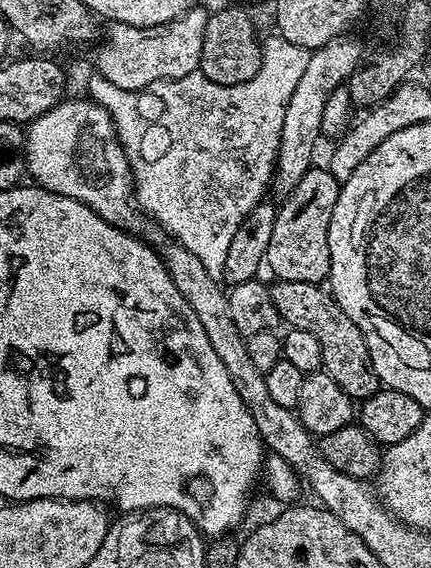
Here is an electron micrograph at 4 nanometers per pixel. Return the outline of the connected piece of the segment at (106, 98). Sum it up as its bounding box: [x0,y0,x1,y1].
[89,34,310,278]

